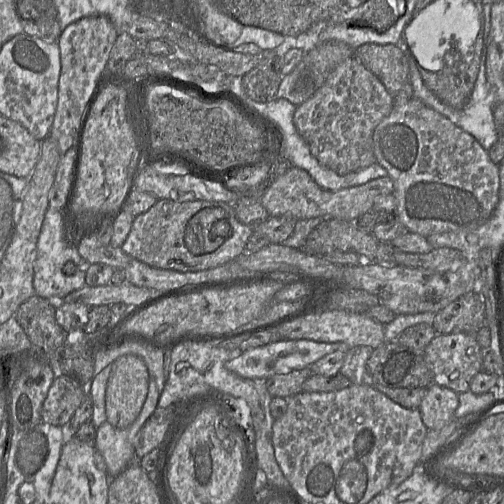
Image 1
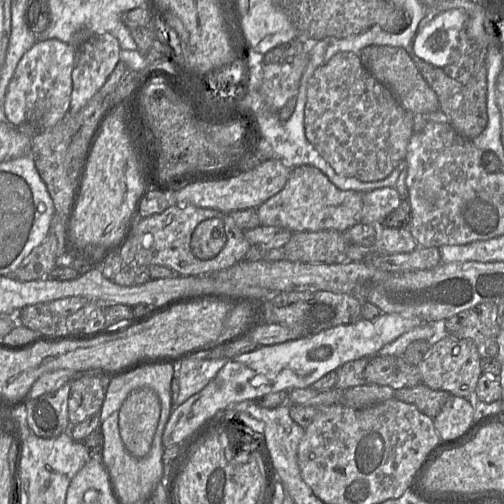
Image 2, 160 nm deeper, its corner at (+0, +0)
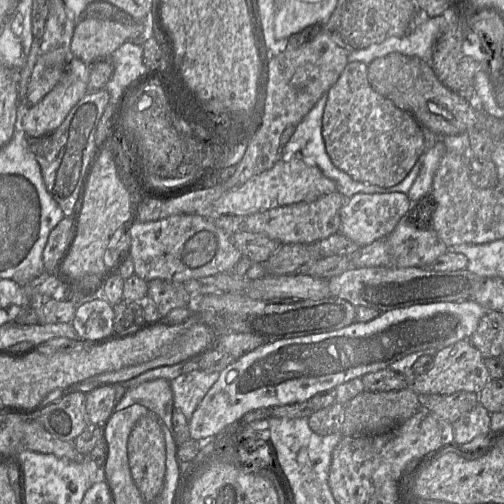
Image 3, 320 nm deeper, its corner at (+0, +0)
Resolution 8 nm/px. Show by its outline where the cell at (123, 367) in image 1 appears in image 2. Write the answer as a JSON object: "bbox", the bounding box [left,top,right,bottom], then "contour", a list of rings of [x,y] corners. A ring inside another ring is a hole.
{"bbox":[117,387,160,457],"contour":[[[148,387],[136,388],[127,395],[117,412],[124,450],[133,457],[145,457],[160,419],[157,393]]]}

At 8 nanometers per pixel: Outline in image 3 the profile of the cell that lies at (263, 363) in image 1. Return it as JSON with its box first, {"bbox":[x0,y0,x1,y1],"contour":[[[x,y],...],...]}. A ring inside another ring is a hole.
{"bbox":[188,299,487,439],"contour":[[[471,299],[416,304],[381,312],[371,321],[354,321],[335,331],[264,343],[220,372],[218,380],[188,421],[191,439],[223,435],[228,426],[251,410],[309,401],[317,393],[386,369],[409,354],[427,349],[439,350],[468,340],[487,312]]]}

